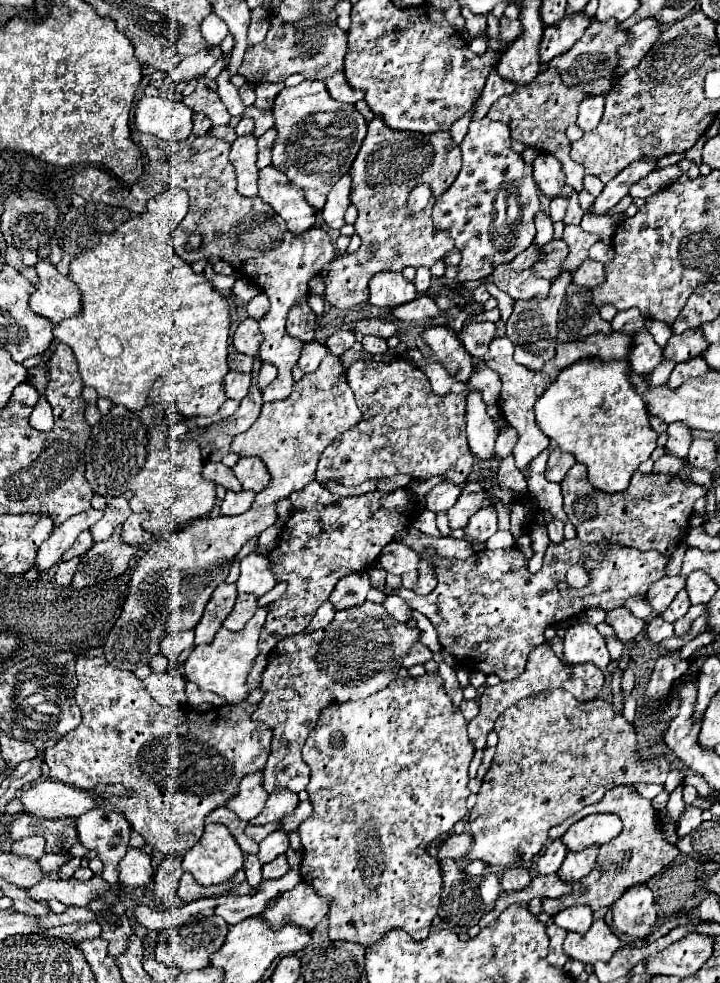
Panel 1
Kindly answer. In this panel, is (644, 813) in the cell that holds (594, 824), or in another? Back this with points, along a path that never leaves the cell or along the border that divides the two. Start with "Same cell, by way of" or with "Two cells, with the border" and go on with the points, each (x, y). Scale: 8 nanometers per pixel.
Two cells, with the border (567, 831), (571, 825), (577, 824), (581, 819), (592, 814), (618, 815), (618, 818), (622, 821), (621, 833), (609, 844), (601, 847)

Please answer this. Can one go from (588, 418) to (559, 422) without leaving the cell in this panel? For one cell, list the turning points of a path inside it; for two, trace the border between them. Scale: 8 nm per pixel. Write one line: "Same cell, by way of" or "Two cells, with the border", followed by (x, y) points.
Same cell, by way of (576, 409)

